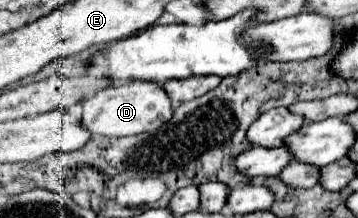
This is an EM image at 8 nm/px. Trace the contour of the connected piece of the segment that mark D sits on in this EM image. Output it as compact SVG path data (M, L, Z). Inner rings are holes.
M146 81L108 85L100 89L94 97L84 99L80 105L84 109L82 125L92 135L104 135L104 137L126 137L126 135L138 135L138 133L152 133L162 123L166 123L174 111L164 89L158 83L146 83Z

